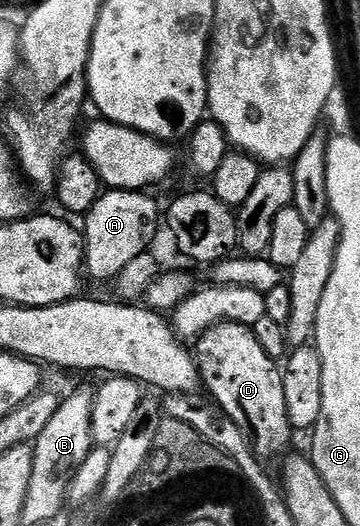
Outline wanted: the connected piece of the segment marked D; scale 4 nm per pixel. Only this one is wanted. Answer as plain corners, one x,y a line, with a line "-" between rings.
217,323
213,327
208,327
202,335
198,335
195,340
195,358
197,360
197,374
203,387
209,390
208,398
239,425
251,440
251,450
258,459
268,461
268,459
282,458
281,451
290,450
289,442
295,436
295,429
287,417
287,400
283,393
283,371
278,360
271,356
259,345
255,337
252,326
244,323

